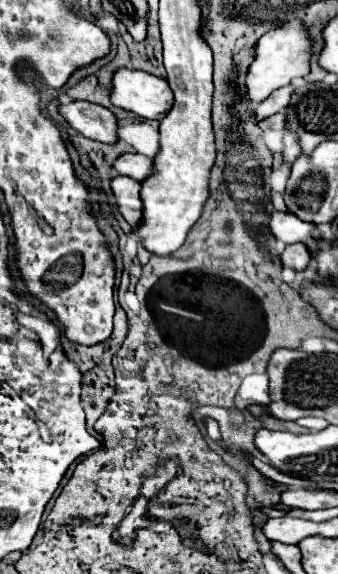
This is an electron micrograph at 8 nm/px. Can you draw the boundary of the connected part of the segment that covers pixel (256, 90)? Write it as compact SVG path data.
M301 19L287 21L281 27L265 33L255 47L257 57L249 67L247 97L257 105L265 101L275 89L289 85L295 77L305 77L311 69L309 67L311 65L311 47L313 47L313 39L309 37L307 25Z

